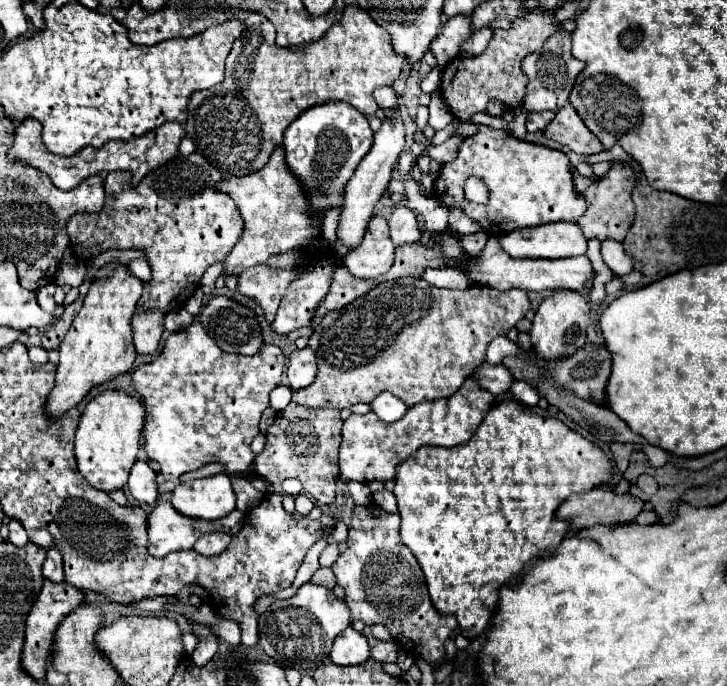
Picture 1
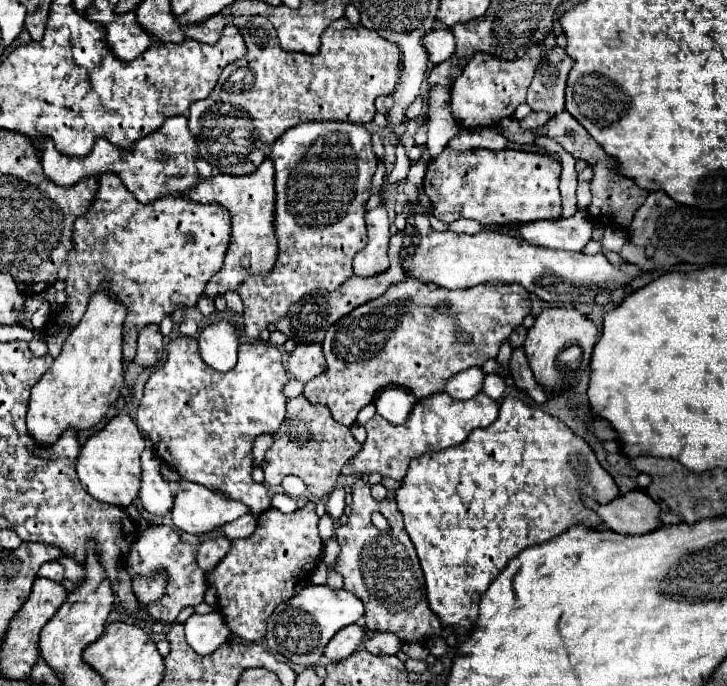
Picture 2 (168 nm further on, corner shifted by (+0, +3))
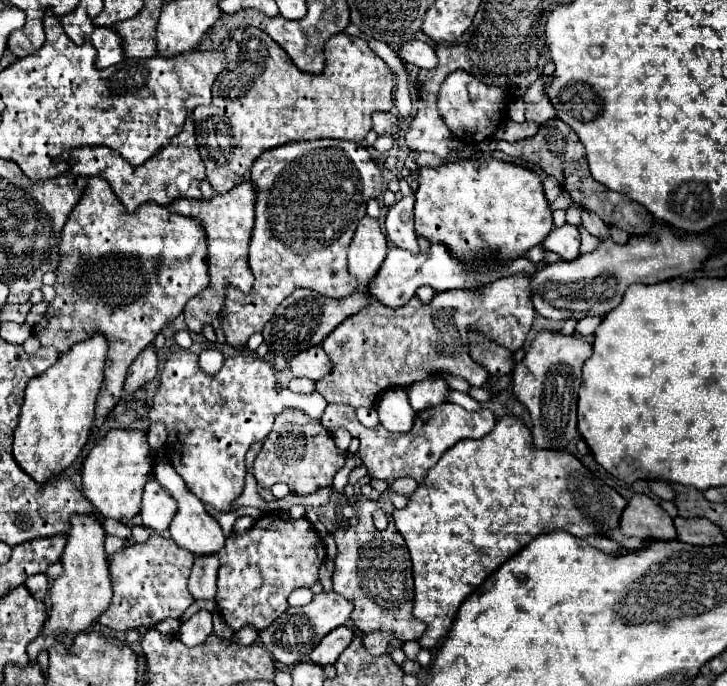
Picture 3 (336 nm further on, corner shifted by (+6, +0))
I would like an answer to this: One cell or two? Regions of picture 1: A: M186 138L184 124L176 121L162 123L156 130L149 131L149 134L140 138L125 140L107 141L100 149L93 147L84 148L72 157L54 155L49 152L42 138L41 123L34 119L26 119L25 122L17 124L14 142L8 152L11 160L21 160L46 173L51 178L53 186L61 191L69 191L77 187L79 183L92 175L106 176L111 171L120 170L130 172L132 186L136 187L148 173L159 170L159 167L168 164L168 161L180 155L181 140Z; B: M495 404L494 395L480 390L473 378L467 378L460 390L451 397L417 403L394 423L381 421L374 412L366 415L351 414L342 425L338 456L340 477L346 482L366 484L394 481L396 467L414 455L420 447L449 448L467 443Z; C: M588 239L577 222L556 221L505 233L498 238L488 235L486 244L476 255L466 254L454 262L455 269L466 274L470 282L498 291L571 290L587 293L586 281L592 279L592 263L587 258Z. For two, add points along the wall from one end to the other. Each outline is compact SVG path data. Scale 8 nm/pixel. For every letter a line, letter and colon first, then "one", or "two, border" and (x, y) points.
A: one
B: one
C: two, border (500, 238), (499, 244), (515, 257), (558, 258), (586, 254)

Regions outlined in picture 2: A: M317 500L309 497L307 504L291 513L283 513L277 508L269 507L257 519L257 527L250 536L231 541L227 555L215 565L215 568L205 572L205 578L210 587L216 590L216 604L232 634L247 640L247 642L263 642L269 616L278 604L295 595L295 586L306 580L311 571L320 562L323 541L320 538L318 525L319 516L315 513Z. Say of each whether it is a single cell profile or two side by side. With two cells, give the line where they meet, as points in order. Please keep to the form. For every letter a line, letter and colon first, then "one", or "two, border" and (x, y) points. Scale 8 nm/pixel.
A: one

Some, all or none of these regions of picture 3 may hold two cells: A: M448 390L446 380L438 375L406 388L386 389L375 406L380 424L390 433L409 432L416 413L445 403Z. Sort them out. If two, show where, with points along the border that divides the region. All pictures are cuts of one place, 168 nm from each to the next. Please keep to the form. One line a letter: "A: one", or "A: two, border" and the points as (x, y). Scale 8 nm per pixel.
A: two, border (404, 388), (403, 391), (408, 399), (408, 403), (416, 412)

